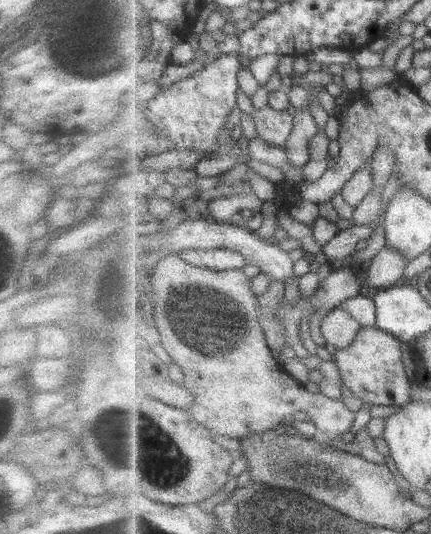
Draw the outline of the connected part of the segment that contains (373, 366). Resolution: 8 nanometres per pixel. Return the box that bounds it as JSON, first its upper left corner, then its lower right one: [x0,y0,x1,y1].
[335,327,412,408]

